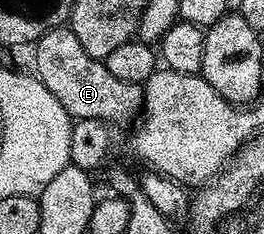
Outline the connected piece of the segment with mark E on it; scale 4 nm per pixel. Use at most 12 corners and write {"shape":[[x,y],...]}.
{"shape":[[70,26],[35,44],[34,74],[72,120],[134,124],[143,88],[89,57]]}

